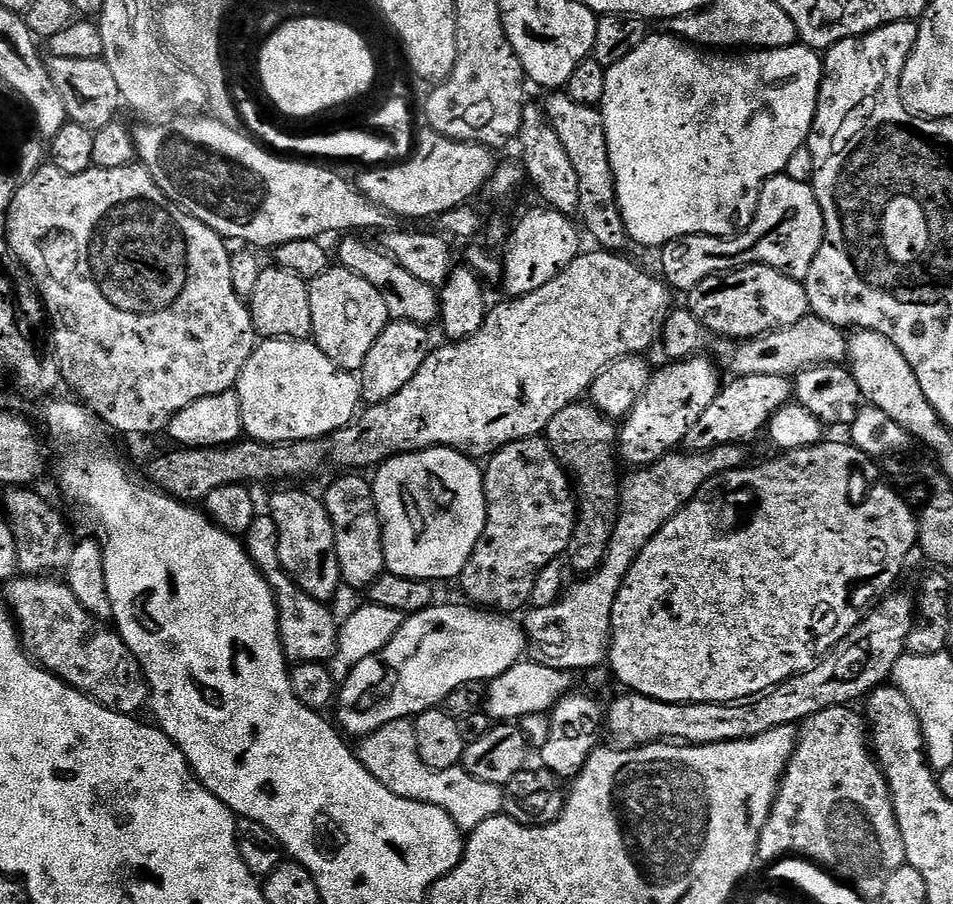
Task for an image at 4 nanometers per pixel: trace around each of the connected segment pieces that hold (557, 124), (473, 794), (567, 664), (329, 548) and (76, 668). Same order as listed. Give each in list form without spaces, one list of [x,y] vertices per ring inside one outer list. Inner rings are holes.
[[[552,94],[542,107],[548,125],[558,134],[563,149],[570,158],[570,166],[578,174],[578,190],[580,191],[579,223],[583,231],[597,240],[604,250],[624,250],[629,247],[626,230],[620,211],[616,205],[616,187],[612,181],[612,171],[608,162],[608,151],[604,145],[604,130],[595,107],[574,102],[567,94]]]
[[[411,719],[390,722],[363,737],[359,744],[358,755],[362,766],[366,766],[366,770],[374,774],[378,782],[382,782],[382,786],[402,798],[444,808],[465,834],[482,826],[486,818],[494,818],[504,811],[504,789],[501,785],[479,781],[462,766],[446,770],[434,770],[426,766],[418,754],[418,742],[414,742],[414,723]]]
[[[732,443],[732,444],[718,444],[716,448],[708,449],[705,452],[689,452],[685,450],[677,450],[669,455],[661,457],[660,460],[656,460],[653,464],[648,465],[647,468],[637,468],[631,474],[632,477],[629,480],[625,479],[623,481],[621,490],[620,490],[620,513],[616,519],[616,525],[614,526],[614,534],[610,538],[610,546],[606,550],[606,558],[598,567],[596,567],[595,572],[589,572],[583,578],[577,579],[580,580],[576,585],[569,587],[565,591],[564,595],[560,599],[555,600],[550,606],[545,608],[532,608],[529,611],[529,616],[522,620],[522,627],[526,633],[527,639],[530,641],[531,647],[536,647],[536,652],[541,661],[546,662],[551,666],[551,668],[560,668],[564,672],[571,672],[573,674],[579,674],[579,672],[584,672],[587,668],[596,668],[601,663],[602,665],[607,661],[608,658],[608,645],[612,643],[612,611],[614,610],[614,602],[616,601],[616,595],[618,590],[622,586],[622,582],[626,578],[626,574],[630,570],[630,566],[634,566],[634,562],[638,558],[638,554],[644,549],[647,544],[650,542],[650,538],[654,538],[654,534],[658,534],[658,530],[662,530],[662,526],[666,522],[670,522],[670,518],[674,518],[674,514],[678,514],[680,509],[684,505],[689,504],[692,499],[696,496],[696,492],[700,487],[707,482],[710,478],[721,475],[726,472],[737,471],[749,463],[748,452],[744,449],[745,445],[743,443]]]
[[[292,486],[289,492],[276,492],[266,508],[267,515],[272,517],[278,534],[278,558],[284,567],[284,573],[299,586],[310,598],[331,601],[331,596],[342,588],[340,563],[334,542],[334,526],[330,522],[330,514],[326,514],[326,506],[319,495],[311,496],[308,492],[299,492],[299,487]]]
[[[17,575],[3,585],[4,600],[13,621],[18,625],[20,643],[24,651],[48,672],[54,673],[60,680],[65,680],[71,688],[85,692],[87,696],[111,708],[114,712],[125,714],[139,713],[139,708],[149,703],[150,693],[148,681],[144,678],[144,671],[140,669],[136,655],[126,646],[126,642],[119,632],[113,630],[105,621],[94,618],[74,598],[67,583],[60,578],[48,576]]]

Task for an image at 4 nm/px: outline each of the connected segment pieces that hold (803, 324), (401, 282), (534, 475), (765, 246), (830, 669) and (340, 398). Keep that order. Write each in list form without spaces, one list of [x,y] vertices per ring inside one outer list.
[[[811,314],[803,316],[794,326],[775,328],[749,340],[717,339],[714,360],[729,377],[748,375],[780,375],[795,377],[806,368],[817,364],[843,365],[848,358],[848,336],[845,329],[836,328],[830,322]]]
[[[348,234],[340,244],[339,263],[354,274],[366,278],[378,294],[386,301],[386,310],[392,320],[405,320],[411,324],[432,326],[437,323],[440,314],[440,298],[437,289],[426,282],[418,282],[410,270],[402,267],[396,259],[379,247],[371,248],[359,235]]]
[[[531,436],[518,442],[510,442],[487,457],[484,474],[486,494],[486,526],[474,554],[460,571],[458,584],[464,587],[467,598],[478,609],[495,613],[516,614],[520,607],[528,604],[534,590],[536,575],[552,560],[559,560],[570,546],[570,538],[576,525],[576,497],[570,487],[570,477],[556,461],[548,448],[547,440]]]
[[[781,174],[772,176],[760,189],[760,201],[750,226],[727,238],[683,236],[665,244],[659,249],[658,256],[660,268],[664,271],[663,279],[680,294],[688,293],[698,286],[698,282],[717,272],[729,272],[731,268],[743,268],[745,264],[765,264],[802,282],[823,237],[824,219],[811,183],[803,184]]]
[[[893,591],[885,595],[865,615],[842,642],[838,642],[820,663],[797,676],[784,680],[776,688],[769,688],[759,696],[750,700],[736,700],[732,704],[679,704],[678,702],[662,702],[637,692],[625,691],[612,705],[606,708],[606,728],[617,736],[617,741],[628,746],[641,744],[659,744],[661,742],[683,742],[686,744],[717,744],[718,742],[734,742],[735,740],[749,740],[758,734],[766,734],[766,730],[774,730],[778,726],[796,726],[809,720],[827,708],[848,706],[851,700],[863,701],[873,688],[879,688],[891,677],[894,666],[900,656],[905,655],[908,647],[908,635],[916,621],[916,601],[904,592]]]
[[[261,339],[246,366],[242,366],[234,391],[242,412],[243,435],[259,444],[292,444],[295,440],[317,440],[319,436],[328,436],[351,424],[362,404],[359,379],[330,362],[311,339]]]

